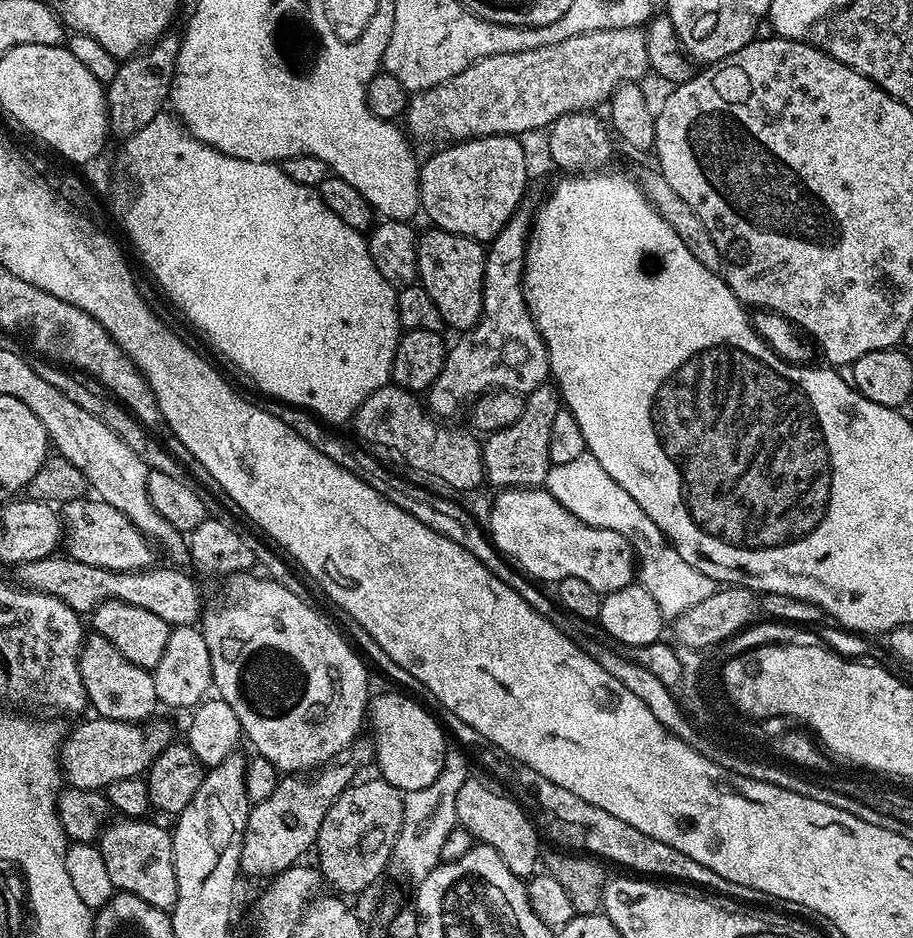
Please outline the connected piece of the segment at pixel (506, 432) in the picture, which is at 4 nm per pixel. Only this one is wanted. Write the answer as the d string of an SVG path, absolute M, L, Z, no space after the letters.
M545 382L527 393L523 397L523 402L524 409L518 419L502 430L491 433L482 444L487 483L500 484L496 486L501 489L540 486L548 478L550 434L554 418L562 406L562 397L551 383Z

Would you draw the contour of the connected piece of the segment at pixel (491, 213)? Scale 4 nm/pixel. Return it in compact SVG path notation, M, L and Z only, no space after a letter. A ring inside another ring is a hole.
M512 134L483 136L436 152L420 168L420 206L441 232L491 242L513 219L530 184L524 148Z

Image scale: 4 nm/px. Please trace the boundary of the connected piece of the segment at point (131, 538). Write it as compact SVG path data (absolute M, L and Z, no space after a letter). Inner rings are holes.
M88 499L70 500L63 505L62 544L68 547L67 555L83 564L102 566L119 572L138 572L147 569L153 563L152 552L148 549L149 541L141 529L134 527L126 518L126 514L114 510L114 506L110 506L105 500Z

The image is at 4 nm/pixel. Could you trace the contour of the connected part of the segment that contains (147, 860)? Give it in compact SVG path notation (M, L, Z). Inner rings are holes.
M120 822L116 829L107 827L98 840L98 847L102 858L106 858L106 870L110 873L113 889L121 892L129 892L155 908L171 910L179 902L178 878L174 866L174 850L172 849L172 833L166 827L159 828L156 824L144 824L148 822Z

